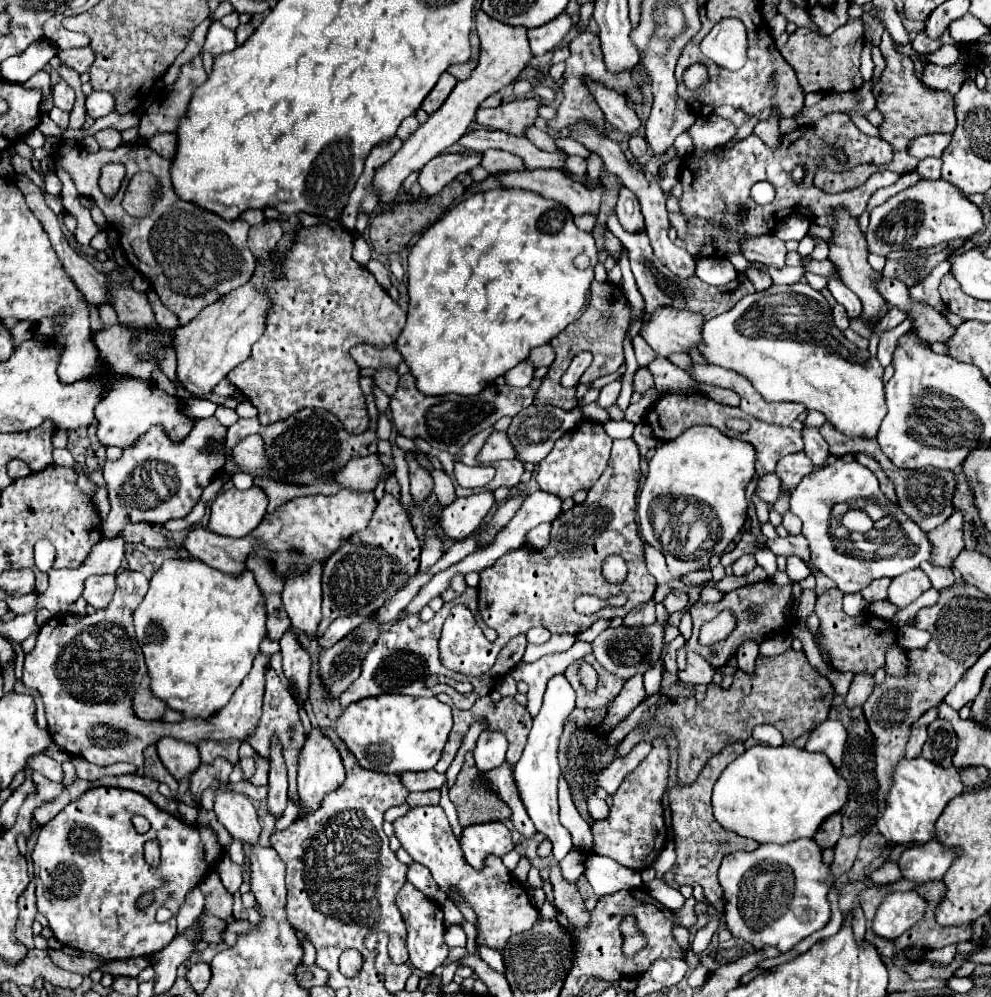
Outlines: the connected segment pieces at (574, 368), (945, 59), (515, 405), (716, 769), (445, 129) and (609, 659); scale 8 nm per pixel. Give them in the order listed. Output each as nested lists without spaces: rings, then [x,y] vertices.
[[[581,352],[581,354],[577,354],[577,356],[571,360],[571,364],[569,364],[569,368],[565,370],[565,374],[561,376],[561,386],[577,386],[579,378],[581,378],[583,372],[589,368],[591,360],[593,360],[591,352]]]
[[[943,45],[939,50],[928,56],[920,56],[911,46],[907,46],[907,48],[897,46],[897,50],[907,54],[907,56],[915,56],[919,60],[927,60],[940,66],[949,66],[959,61],[959,49],[955,45]]]
[[[411,372],[401,376],[401,384],[397,392],[391,396],[393,422],[401,436],[413,438],[421,436],[433,444],[433,448],[447,450],[457,456],[459,450],[475,436],[477,432],[493,426],[503,416],[517,416],[521,410],[531,406],[533,392],[527,388],[509,388],[509,386],[487,386],[481,394],[475,396],[459,396],[459,394],[443,394],[443,396],[425,396],[415,386],[415,376]]]
[[[731,744],[729,748],[725,748],[725,752],[719,752],[717,756],[713,756],[705,764],[699,778],[693,784],[673,786],[669,790],[669,800],[671,800],[669,808],[671,808],[671,816],[673,816],[675,852],[677,852],[675,878],[673,880],[679,886],[699,884],[703,888],[707,904],[715,904],[717,900],[721,900],[721,886],[719,886],[719,880],[717,880],[717,870],[719,870],[721,860],[733,850],[755,850],[759,846],[753,840],[745,840],[745,838],[721,828],[721,824],[713,818],[713,810],[711,810],[711,798],[709,798],[711,788],[715,786],[721,772],[731,764],[731,760],[741,756],[743,752],[745,752],[743,744]]]
[[[477,12],[477,34],[481,38],[481,56],[479,56],[477,68],[471,72],[467,80],[457,82],[457,86],[451,90],[443,106],[437,112],[433,112],[429,120],[421,124],[409,138],[403,140],[403,146],[391,156],[389,162],[377,168],[373,176],[373,190],[379,194],[379,206],[391,206],[401,190],[403,180],[411,172],[419,172],[425,162],[429,162],[431,158],[439,156],[445,148],[455,144],[467,132],[479,104],[491,94],[499,92],[501,88],[513,84],[521,76],[521,72],[527,68],[529,60],[533,58],[533,50],[527,38],[527,28],[523,26],[509,26],[493,20],[485,12]]]
[[[679,610],[671,616],[667,616],[665,622],[655,622],[651,626],[635,626],[635,628],[627,628],[627,626],[619,626],[619,628],[607,628],[605,632],[601,632],[601,636],[597,636],[591,646],[593,646],[593,654],[597,658],[597,662],[611,674],[619,676],[621,680],[629,680],[635,674],[645,674],[649,668],[653,668],[663,652],[663,638],[665,638],[665,628],[667,624],[679,626],[685,610]]]

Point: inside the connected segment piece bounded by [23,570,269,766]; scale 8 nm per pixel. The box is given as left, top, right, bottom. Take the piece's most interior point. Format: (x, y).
(87, 669)

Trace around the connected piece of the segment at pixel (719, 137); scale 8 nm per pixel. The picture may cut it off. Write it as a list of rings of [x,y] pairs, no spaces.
[[[697,116],[693,128],[689,128],[689,136],[693,138],[693,154],[703,156],[723,144],[727,144],[735,136],[735,126],[719,116]]]

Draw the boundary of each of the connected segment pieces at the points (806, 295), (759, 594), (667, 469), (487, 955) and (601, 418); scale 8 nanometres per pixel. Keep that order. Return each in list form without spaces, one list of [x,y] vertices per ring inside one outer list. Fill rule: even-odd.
[[[791,284],[791,286],[771,286],[769,290],[765,292],[755,292],[755,294],[749,294],[745,298],[739,300],[739,304],[721,314],[721,316],[715,316],[713,320],[705,322],[703,324],[703,344],[701,344],[701,354],[709,360],[709,364],[715,364],[715,366],[723,366],[723,368],[729,368],[729,370],[735,370],[735,372],[741,372],[745,378],[749,378],[753,382],[753,386],[757,388],[757,392],[765,398],[765,400],[773,400],[773,402],[801,402],[805,404],[807,410],[819,410],[827,416],[827,420],[841,432],[845,434],[851,434],[851,436],[867,436],[867,438],[875,438],[877,430],[879,430],[879,424],[881,420],[885,418],[885,392],[883,392],[883,382],[881,382],[881,376],[883,376],[883,366],[879,364],[877,358],[873,358],[867,350],[859,350],[853,342],[849,342],[843,332],[833,324],[833,316],[831,316],[831,306],[829,302],[823,298],[821,292],[813,290],[809,284]]]
[[[765,580],[765,582],[757,582],[757,584],[749,584],[749,586],[741,586],[741,588],[737,588],[737,590],[731,590],[731,592],[727,592],[719,602],[715,602],[715,604],[703,604],[703,602],[693,604],[693,606],[689,608],[689,612],[691,612],[691,616],[693,616],[693,636],[685,642],[683,650],[685,650],[687,654],[689,654],[689,652],[695,652],[695,654],[703,656],[713,668],[725,666],[725,664],[729,662],[729,658],[733,658],[733,656],[737,654],[737,648],[739,648],[745,640],[755,640],[757,644],[761,644],[763,640],[769,640],[769,638],[775,636],[775,634],[763,634],[763,608],[765,608],[765,612],[769,614],[771,626],[791,626],[789,618],[785,618],[785,606],[787,606],[789,600],[791,600],[791,590],[793,590],[793,582],[787,584],[787,586],[777,586],[777,584],[769,582],[769,580]],[[723,610],[731,610],[733,616],[737,618],[735,630],[733,630],[723,642],[719,642],[719,644],[701,646],[699,640],[697,640],[697,638],[699,638],[699,626],[705,624],[707,620],[713,620],[713,618],[715,618],[719,612],[723,612]]]
[[[693,426],[675,440],[659,442],[655,456],[649,462],[649,474],[637,502],[641,538],[651,546],[657,544],[657,536],[653,536],[653,524],[649,518],[649,506],[657,496],[685,496],[711,506],[721,526],[721,542],[733,542],[747,516],[747,486],[755,478],[755,458],[757,450],[751,444],[739,438],[729,438],[713,426]]]
[[[481,948],[481,958],[499,974],[505,974],[505,964],[503,964],[503,956],[501,952],[493,952],[491,948]]]
[[[597,404],[587,406],[583,414],[585,414],[585,418],[589,418],[589,420],[597,420],[597,422],[607,422],[607,420],[609,420],[609,414],[607,414],[603,408],[599,408]]]

